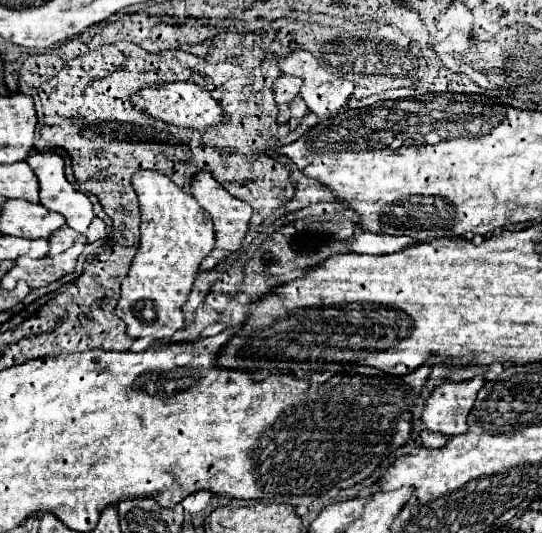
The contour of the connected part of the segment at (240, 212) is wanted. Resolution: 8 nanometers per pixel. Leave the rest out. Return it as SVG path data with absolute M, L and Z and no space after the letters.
M197 171L193 181L191 181L191 195L197 199L197 203L211 215L213 219L213 227L215 227L215 247L213 251L201 261L201 271L209 271L213 269L221 259L225 259L227 255L235 253L239 247L241 247L241 241L247 233L247 227L249 227L249 219L251 219L251 213L253 209L241 201L241 199L235 199L233 195L229 195L215 179L209 171Z

